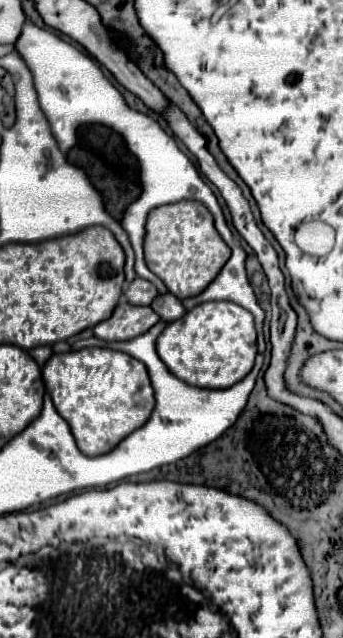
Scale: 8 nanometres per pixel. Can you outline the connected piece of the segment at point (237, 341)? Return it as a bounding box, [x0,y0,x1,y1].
[157,301,257,389]

